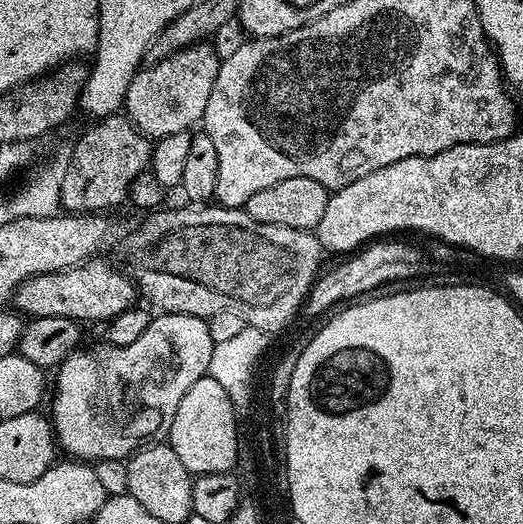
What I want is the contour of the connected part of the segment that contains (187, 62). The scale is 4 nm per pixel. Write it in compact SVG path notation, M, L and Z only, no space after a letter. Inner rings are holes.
M207 41L194 43L184 51L144 66L136 71L132 79L126 80L127 96L122 96L121 103L125 108L126 118L131 120L142 135L154 141L169 137L169 133L191 131L202 120L221 62L221 55L211 45Z

